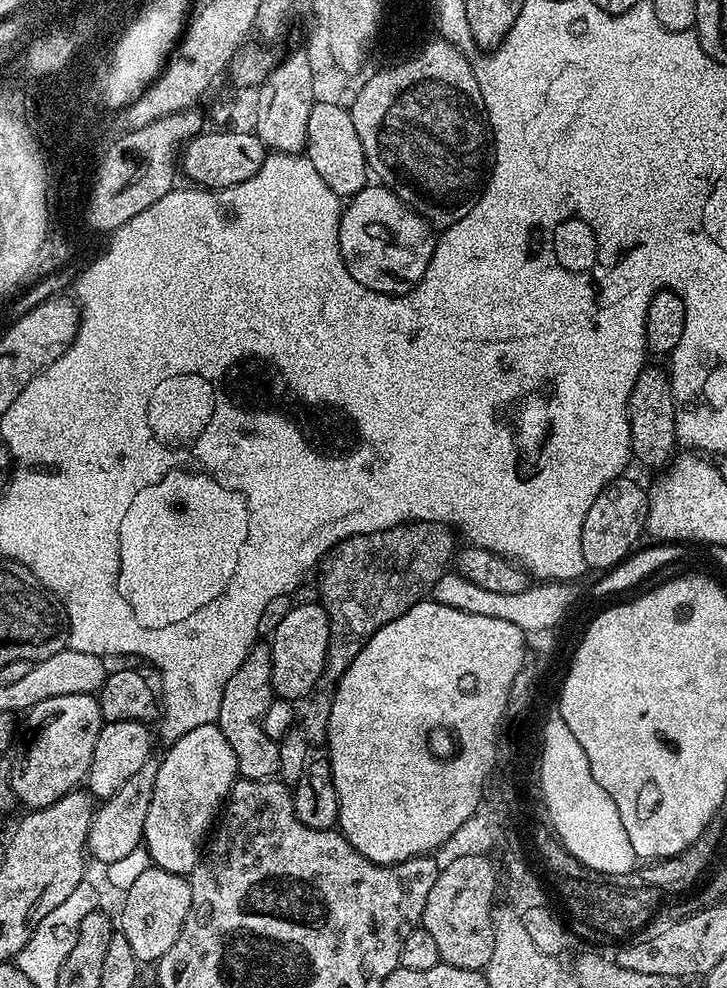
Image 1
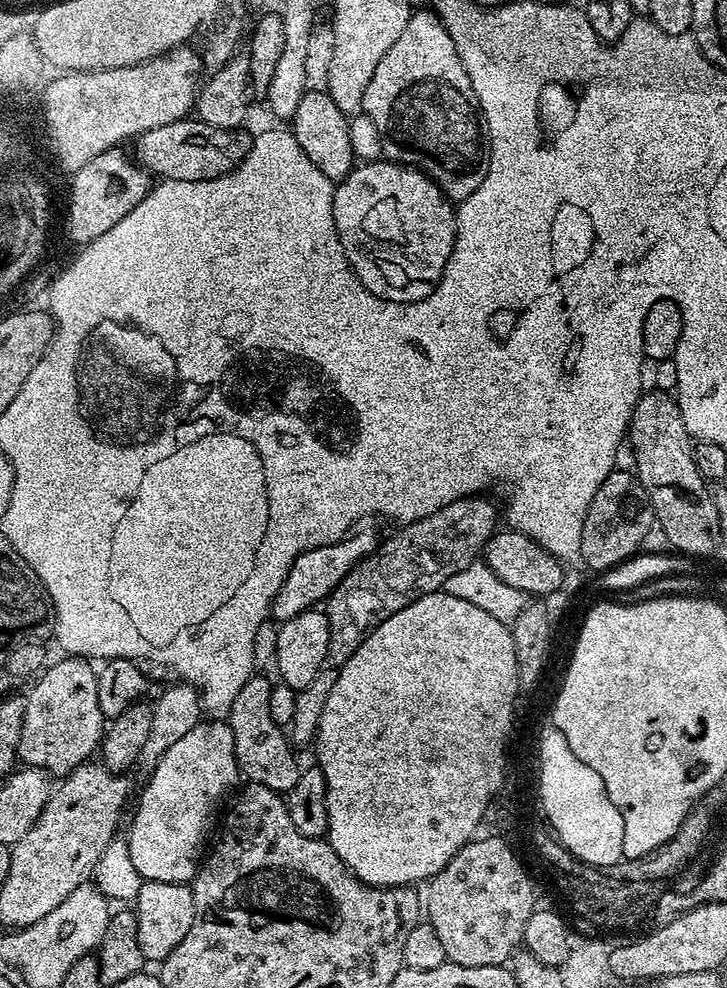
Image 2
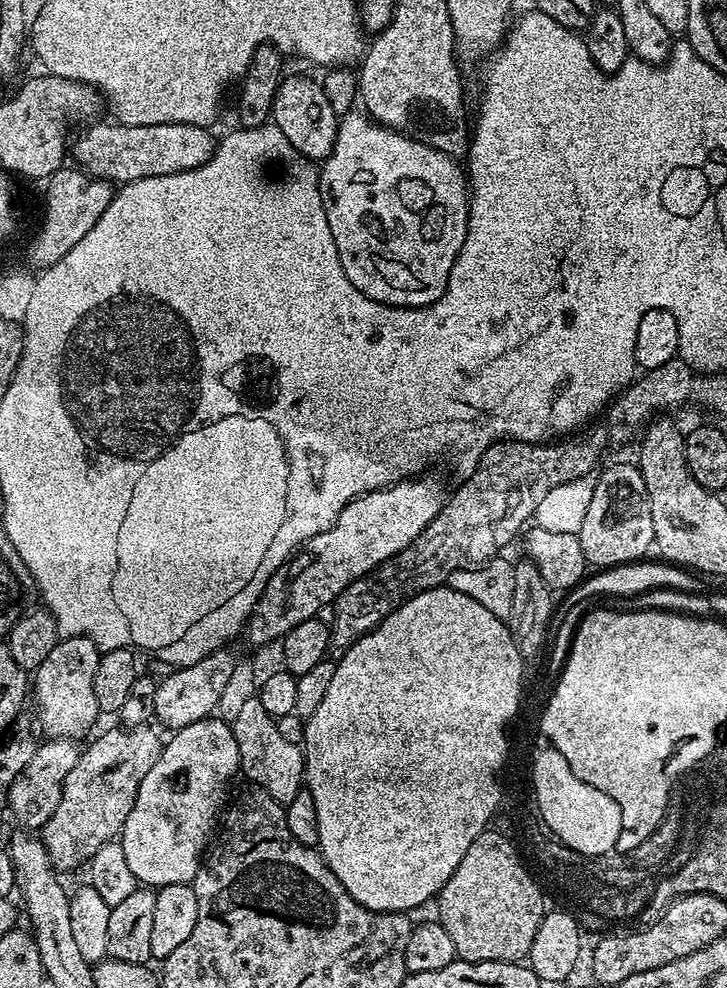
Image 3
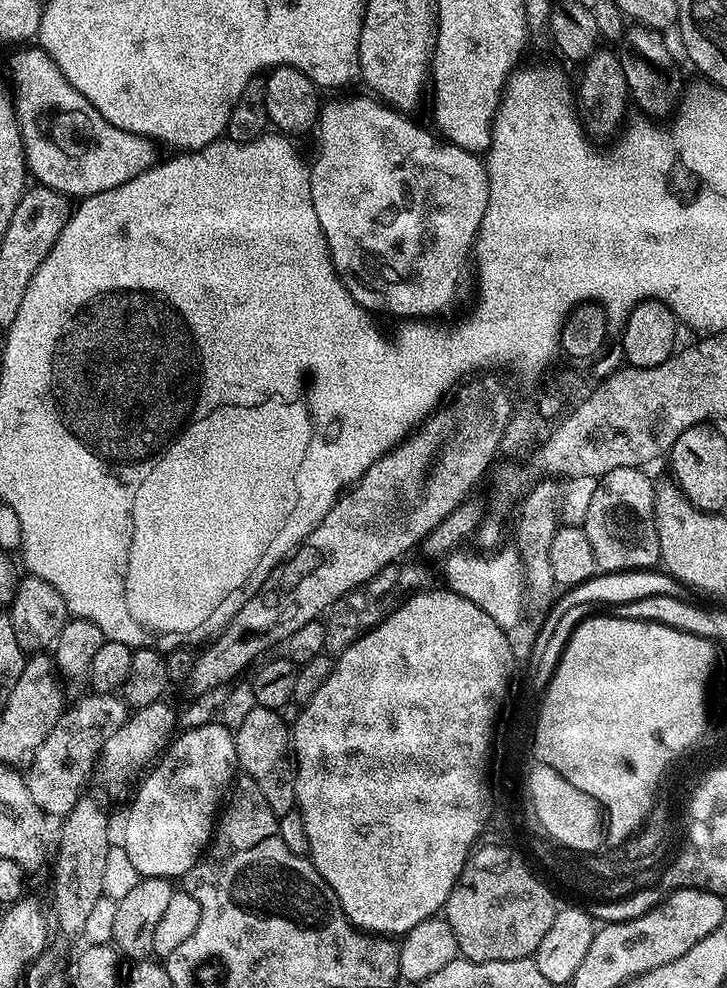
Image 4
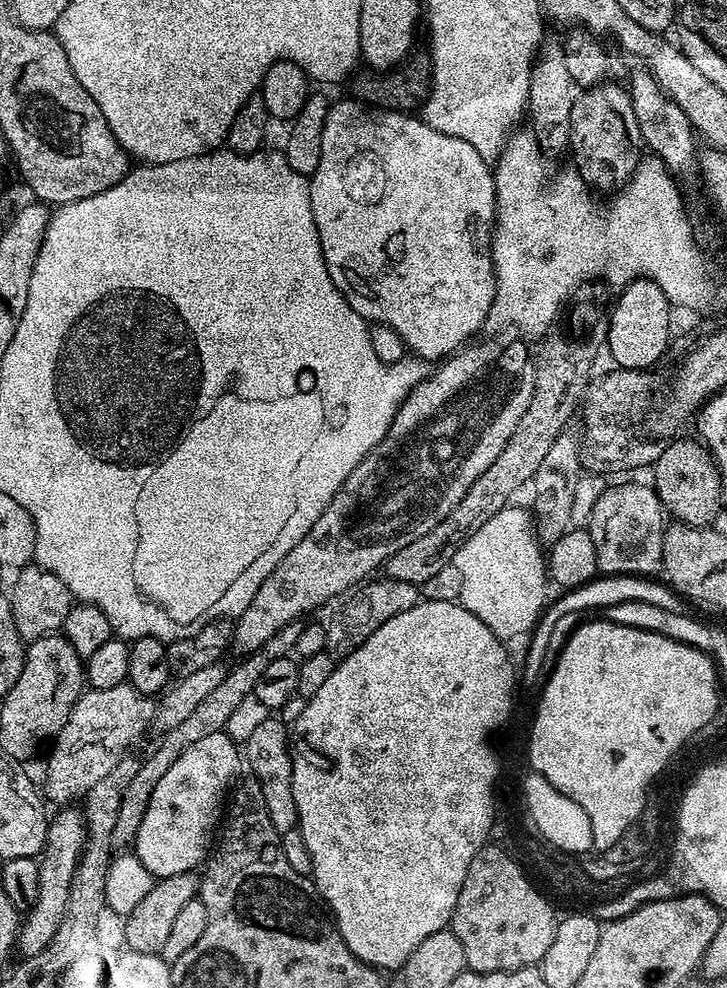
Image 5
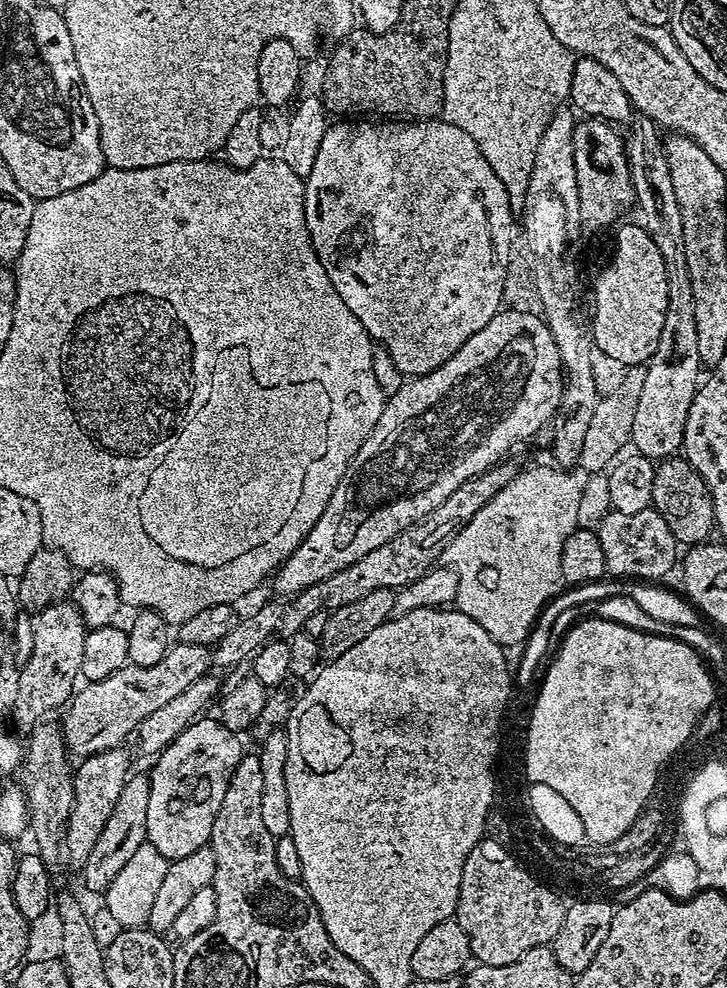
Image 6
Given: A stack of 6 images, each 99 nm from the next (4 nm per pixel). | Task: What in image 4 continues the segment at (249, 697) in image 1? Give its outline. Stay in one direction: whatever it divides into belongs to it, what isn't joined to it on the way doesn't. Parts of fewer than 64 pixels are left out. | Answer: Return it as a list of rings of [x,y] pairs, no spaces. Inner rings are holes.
[[[257,707],[250,710],[242,726],[234,730],[239,771],[249,776],[258,790],[262,790],[262,798],[266,798],[270,810],[274,810],[277,817],[296,808],[296,774],[290,755],[290,728],[287,723],[284,725],[282,716],[274,709]]]

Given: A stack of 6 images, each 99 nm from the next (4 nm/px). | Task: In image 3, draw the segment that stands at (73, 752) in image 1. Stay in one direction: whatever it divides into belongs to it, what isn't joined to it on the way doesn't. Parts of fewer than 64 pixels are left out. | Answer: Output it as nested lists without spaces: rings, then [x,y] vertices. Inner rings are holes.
[[[66,636],[60,638],[50,654],[43,659],[42,664],[34,671],[34,702],[36,698],[36,716],[40,719],[40,728],[45,732],[44,736],[56,739],[75,741],[78,736],[87,737],[96,719],[102,716],[98,706],[98,698],[94,698],[94,674],[98,670],[98,662],[102,650],[90,638],[85,636]]]

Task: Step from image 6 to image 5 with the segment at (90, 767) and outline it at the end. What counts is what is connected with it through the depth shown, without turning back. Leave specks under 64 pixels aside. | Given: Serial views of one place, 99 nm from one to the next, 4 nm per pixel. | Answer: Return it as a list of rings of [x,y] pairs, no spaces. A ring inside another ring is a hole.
[[[64,806],[60,812],[48,821],[48,832],[45,834],[44,849],[38,856],[38,894],[27,909],[28,917],[18,924],[15,947],[20,948],[21,957],[33,956],[42,951],[54,938],[56,928],[64,916],[68,887],[76,869],[76,861],[80,858],[80,849],[86,839],[84,813],[79,807]]]

